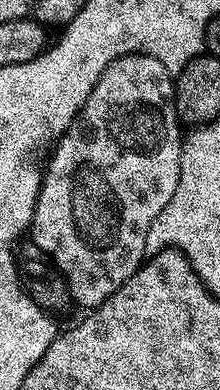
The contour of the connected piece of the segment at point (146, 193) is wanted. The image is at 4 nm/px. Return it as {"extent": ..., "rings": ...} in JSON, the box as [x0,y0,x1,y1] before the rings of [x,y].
{"extent":[65,55,184,311],"rings":[[[141,55],[119,57],[102,72],[96,87],[92,87],[92,95],[88,95],[82,108],[84,115],[78,115],[80,123],[76,123],[76,129],[71,129],[72,169],[82,169],[80,177],[76,177],[80,203],[86,203],[82,197],[88,197],[88,193],[92,201],[92,209],[82,211],[86,225],[90,225],[90,249],[88,259],[84,259],[88,263],[74,263],[65,277],[73,304],[83,305],[83,310],[89,311],[104,303],[108,295],[115,293],[144,264],[148,227],[152,227],[152,219],[168,207],[168,199],[176,195],[184,129],[174,106],[174,83],[175,78],[160,59]]]}

